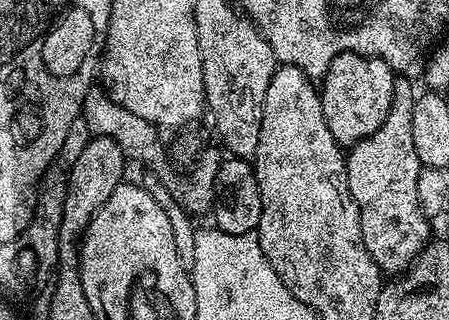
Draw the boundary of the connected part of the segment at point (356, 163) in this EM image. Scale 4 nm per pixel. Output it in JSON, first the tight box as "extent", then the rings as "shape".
{"extent":[346,77,432,276],"shape":[[[399,77],[394,83],[394,99],[384,124],[380,124],[370,138],[361,138],[354,143],[346,154],[348,188],[358,205],[364,244],[372,260],[376,260],[379,270],[390,276],[398,276],[409,270],[410,263],[432,238],[431,223],[416,196],[416,180],[423,165],[412,144],[415,97],[413,84]]]}

